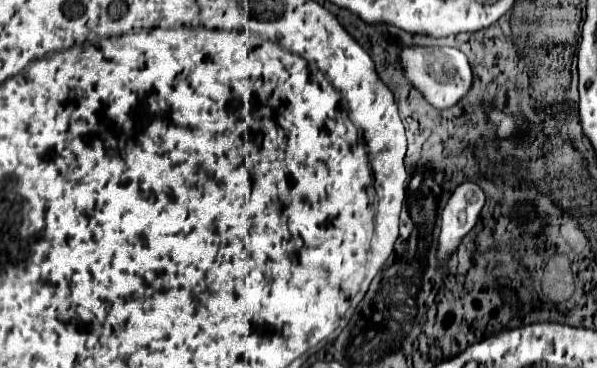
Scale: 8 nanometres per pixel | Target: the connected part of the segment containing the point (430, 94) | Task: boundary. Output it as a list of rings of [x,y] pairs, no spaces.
[[[402,46],[398,62],[404,70],[404,78],[416,88],[428,104],[434,108],[450,108],[464,98],[472,86],[472,70],[466,56],[458,48],[434,48],[434,46]]]

